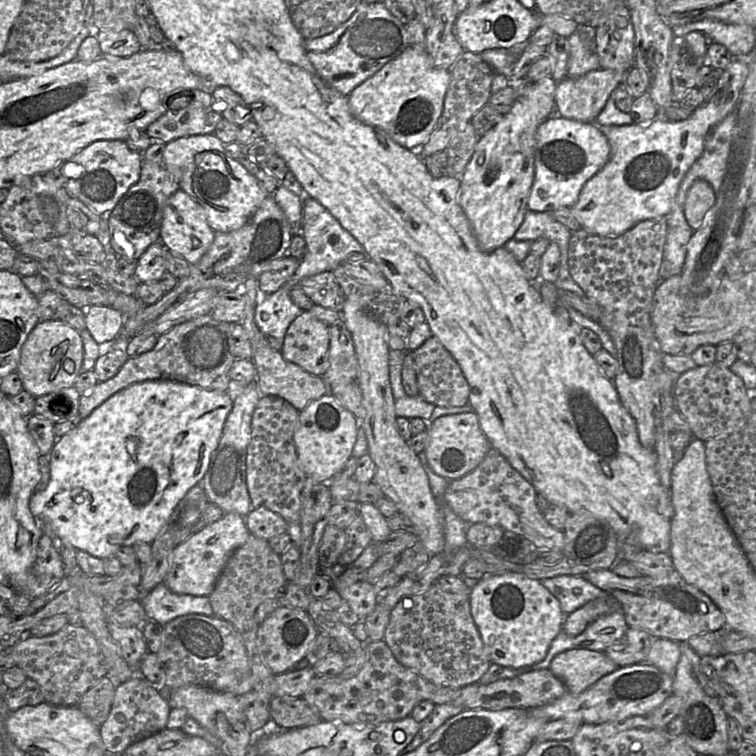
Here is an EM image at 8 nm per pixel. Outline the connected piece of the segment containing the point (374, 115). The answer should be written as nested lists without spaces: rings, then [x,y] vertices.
[[[409,45],[397,58],[388,62],[349,94],[349,110],[362,123],[380,130],[399,145],[418,153],[442,115],[449,82],[449,70],[436,67],[425,49],[416,49]]]

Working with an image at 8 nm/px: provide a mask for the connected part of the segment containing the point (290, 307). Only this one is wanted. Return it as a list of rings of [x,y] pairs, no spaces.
[[[305,275],[298,281],[289,279],[278,291],[269,295],[258,289],[254,321],[265,337],[284,342],[289,326],[303,312],[293,303],[290,291],[293,287],[299,287],[303,279],[313,275]]]

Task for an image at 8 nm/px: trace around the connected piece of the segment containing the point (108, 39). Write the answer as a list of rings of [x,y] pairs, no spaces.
[[[131,29],[101,30],[97,36],[101,52],[114,57],[127,58],[139,53],[142,47]]]

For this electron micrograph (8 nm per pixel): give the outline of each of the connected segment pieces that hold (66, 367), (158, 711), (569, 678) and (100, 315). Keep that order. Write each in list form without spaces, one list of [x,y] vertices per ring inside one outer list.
[[[53,319],[40,321],[24,341],[16,372],[25,391],[39,397],[61,387],[74,386],[81,372],[83,362],[83,342],[79,332],[67,323]]]
[[[134,677],[116,685],[111,710],[99,727],[99,735],[108,755],[119,755],[131,744],[166,728],[171,706],[143,677]]]
[[[571,649],[553,658],[550,671],[562,680],[567,692],[577,695],[584,692],[603,676],[619,668],[602,651]]]
[[[93,305],[85,310],[85,326],[92,338],[107,348],[121,333],[125,317],[109,306]]]

